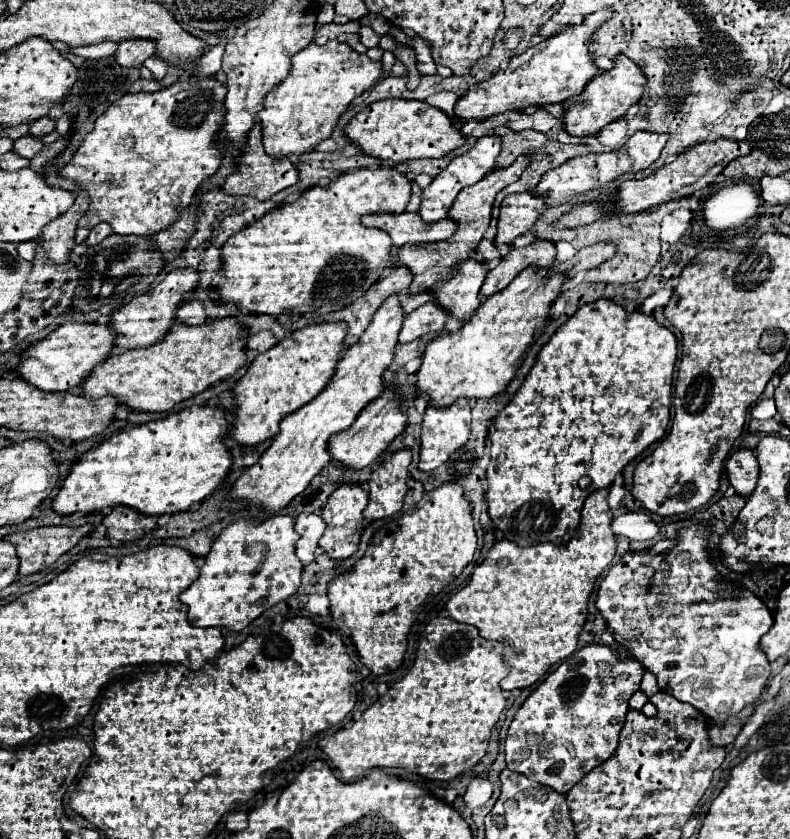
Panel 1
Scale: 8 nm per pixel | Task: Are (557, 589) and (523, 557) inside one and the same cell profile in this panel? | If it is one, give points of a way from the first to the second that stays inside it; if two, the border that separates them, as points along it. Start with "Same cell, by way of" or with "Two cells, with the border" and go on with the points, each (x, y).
Same cell, by way of (556, 568), (523, 567)

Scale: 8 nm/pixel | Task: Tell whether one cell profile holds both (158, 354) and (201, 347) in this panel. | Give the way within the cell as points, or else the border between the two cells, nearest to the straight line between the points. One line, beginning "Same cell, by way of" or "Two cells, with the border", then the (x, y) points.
Same cell, by way of (179, 349)

